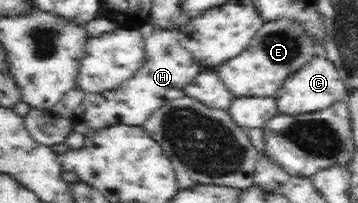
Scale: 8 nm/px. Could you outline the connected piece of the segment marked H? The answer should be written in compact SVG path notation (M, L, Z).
M151 21L138 29L144 40L145 56L135 76L123 81L116 89L107 89L94 95L85 93L81 103L74 109L71 117L74 131L86 138L109 126L142 126L158 108L183 98L186 95L185 88L204 69L200 60L181 45L176 31L161 29Z

